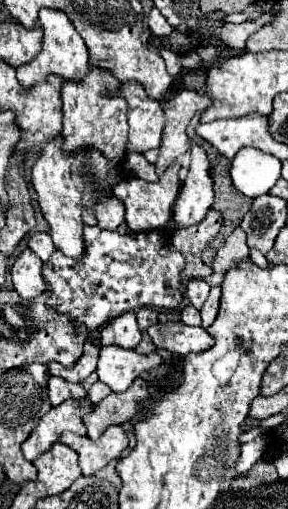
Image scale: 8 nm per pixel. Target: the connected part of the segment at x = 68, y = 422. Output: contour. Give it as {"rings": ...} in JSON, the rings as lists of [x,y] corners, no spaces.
{"rings":[[[67,399],[59,407],[53,407],[31,431],[27,441],[23,443],[23,455],[27,461],[35,461],[39,455],[47,453],[53,443],[59,441],[61,433],[71,431],[77,435],[85,435],[85,425],[81,417],[91,411],[91,403],[85,399]]]}

